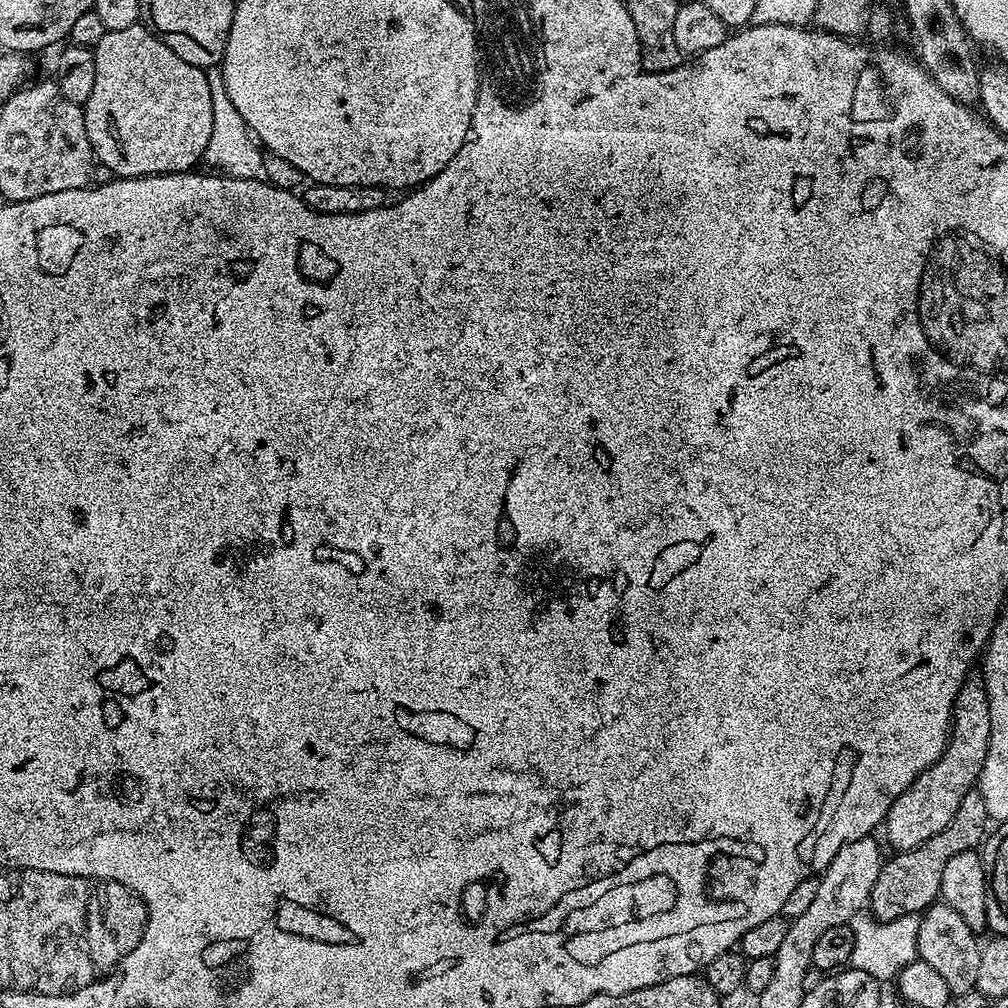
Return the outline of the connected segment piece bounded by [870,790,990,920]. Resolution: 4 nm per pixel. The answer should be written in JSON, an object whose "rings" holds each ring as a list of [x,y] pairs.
{"rings":[[[979,790],[967,792],[954,810],[954,818],[934,838],[922,842],[922,846],[911,848],[905,852],[896,852],[880,865],[878,882],[874,882],[870,911],[878,920],[893,920],[902,916],[916,916],[932,907],[940,900],[942,873],[946,862],[954,858],[954,854],[971,852],[979,849],[989,831],[990,817],[986,810],[986,802]]]}

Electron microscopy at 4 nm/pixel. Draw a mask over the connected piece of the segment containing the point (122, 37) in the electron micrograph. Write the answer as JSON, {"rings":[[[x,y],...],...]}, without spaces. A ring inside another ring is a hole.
{"rings":[[[136,23],[126,30],[105,31],[102,42],[98,42],[94,49],[94,90],[90,98],[83,105],[84,121],[86,122],[86,134],[90,138],[92,155],[100,160],[112,171],[116,178],[131,178],[134,176],[165,176],[168,172],[191,172],[197,167],[196,163],[204,160],[206,142],[210,142],[210,126],[214,126],[214,110],[210,106],[210,82],[208,73],[198,66],[190,66],[170,46],[166,46],[150,28],[145,28],[143,23]]]}

